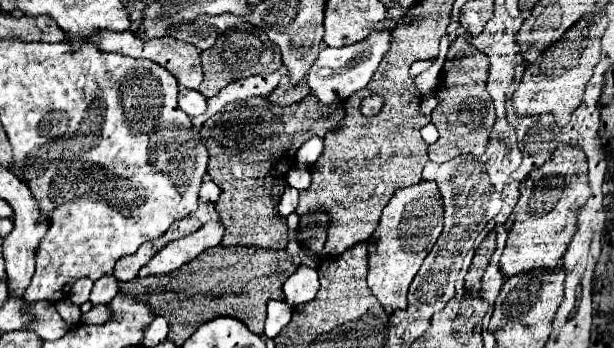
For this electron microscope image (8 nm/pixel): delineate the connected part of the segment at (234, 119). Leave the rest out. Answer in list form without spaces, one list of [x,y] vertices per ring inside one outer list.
[[[308,95],[300,103],[286,105],[286,107],[276,107],[266,97],[252,97],[240,103],[226,105],[220,113],[210,117],[202,125],[200,135],[210,153],[208,175],[222,189],[216,201],[216,211],[224,225],[224,237],[220,245],[252,245],[252,247],[262,247],[262,249],[284,249],[286,247],[286,241],[289,241],[289,235],[286,233],[288,227],[286,227],[286,221],[282,221],[282,217],[274,209],[274,203],[270,197],[272,187],[266,187],[266,185],[272,185],[274,177],[278,175],[284,177],[288,173],[290,151],[296,153],[298,147],[304,141],[308,141],[312,135],[324,137],[332,127],[336,127],[342,115],[344,115],[344,109],[340,107],[340,103],[334,103],[332,107],[320,107],[314,95]]]

